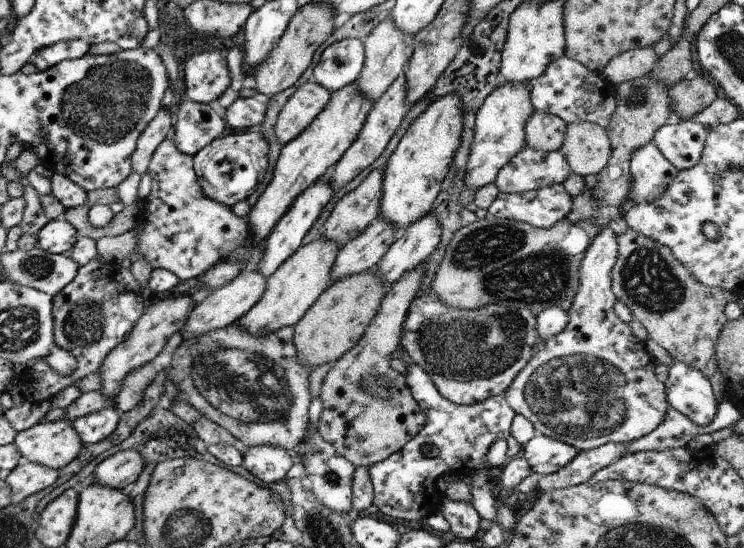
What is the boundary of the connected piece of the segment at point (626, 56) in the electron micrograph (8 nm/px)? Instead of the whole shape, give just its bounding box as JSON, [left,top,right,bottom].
[599,48,657,86]

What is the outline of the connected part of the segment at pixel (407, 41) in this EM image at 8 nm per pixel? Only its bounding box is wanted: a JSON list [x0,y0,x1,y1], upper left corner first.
[355,18,413,101]

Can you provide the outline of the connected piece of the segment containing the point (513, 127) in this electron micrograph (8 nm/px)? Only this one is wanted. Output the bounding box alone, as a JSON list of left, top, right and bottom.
[457,82,533,190]

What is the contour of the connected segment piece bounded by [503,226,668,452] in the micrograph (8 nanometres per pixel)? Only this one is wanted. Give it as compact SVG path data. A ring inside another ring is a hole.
M603 227L585 250L579 264L579 286L573 296L568 312L567 326L547 338L533 343L531 358L515 374L515 378L503 393L505 402L514 414L524 416L537 434L573 445L578 452L597 448L607 443L625 444L649 434L667 412L664 383L655 379L653 368L656 364L644 349L643 342L631 334L629 325L615 316L613 305L616 301L611 292L611 268L617 256L616 235Z

